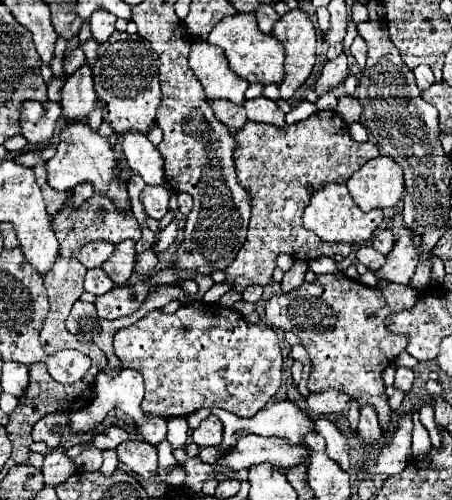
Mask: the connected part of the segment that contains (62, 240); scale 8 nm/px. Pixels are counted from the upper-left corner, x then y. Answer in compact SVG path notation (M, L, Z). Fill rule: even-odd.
M70 193L70 199L66 203L66 207L52 217L52 227L54 227L54 233L56 233L56 239L60 243L60 255L62 257L72 257L74 251L78 251L82 245L90 243L90 241L110 241L114 245L118 245L120 241L124 239L132 239L132 241L138 241L142 237L142 231L140 231L140 225L136 223L134 215L132 213L120 213L116 211L114 203L104 197L104 195L94 195L90 197L88 201L84 201L84 205L76 211L72 207L72 193Z

